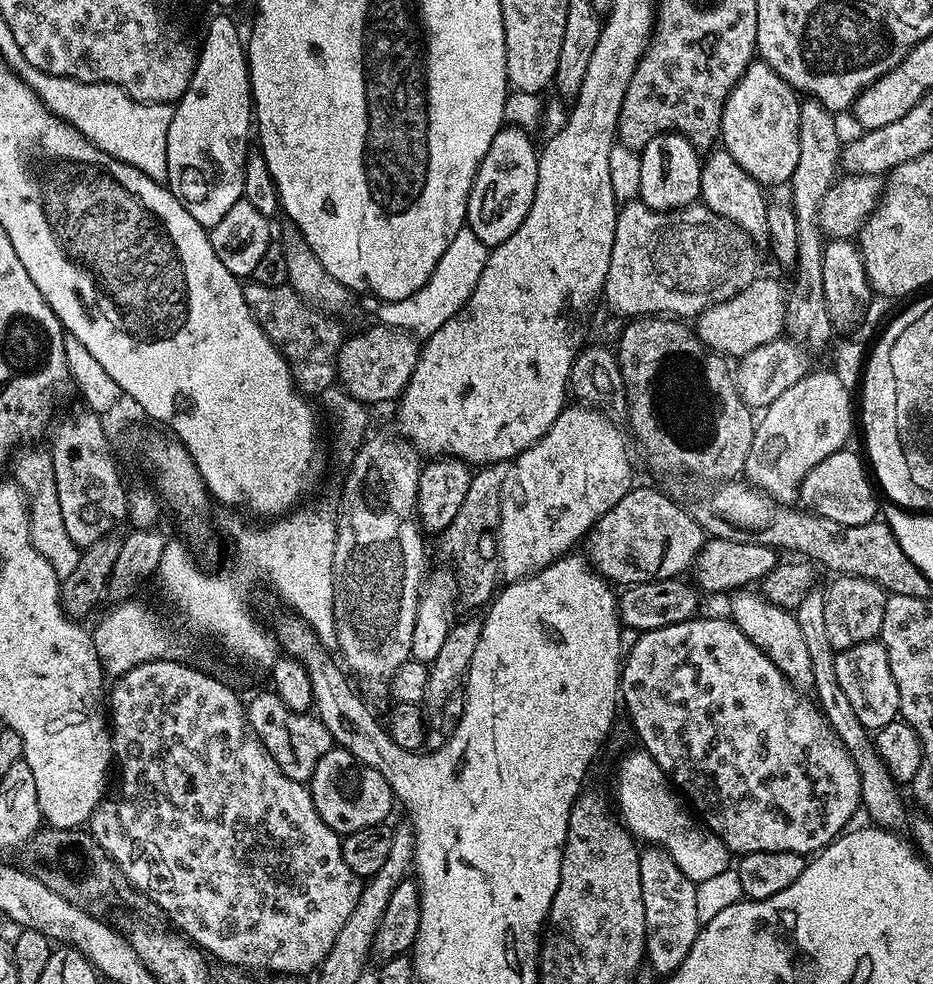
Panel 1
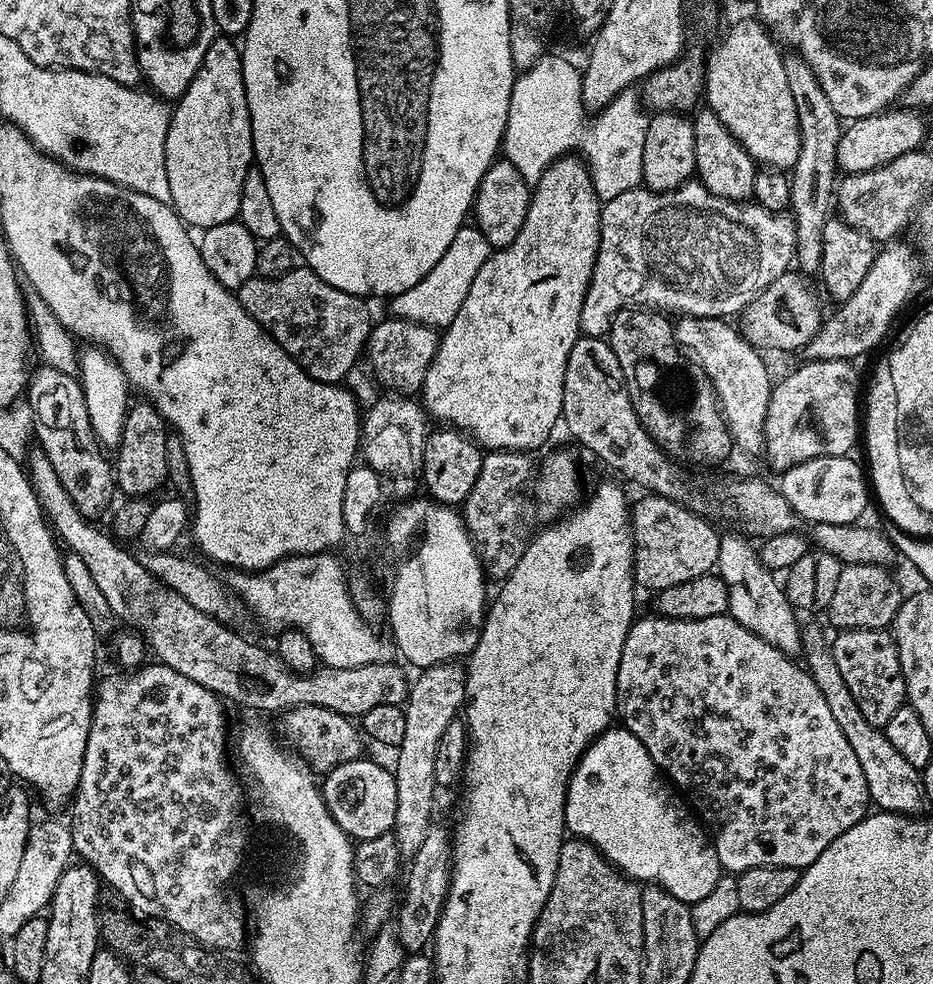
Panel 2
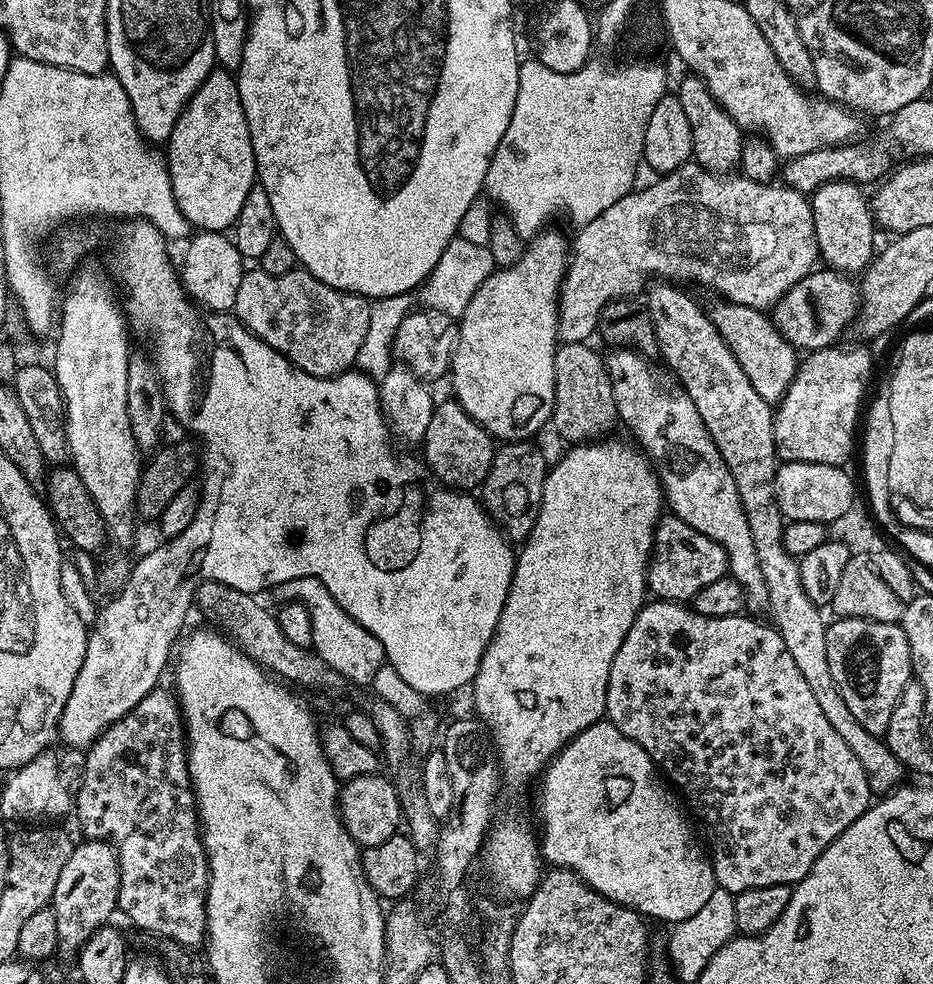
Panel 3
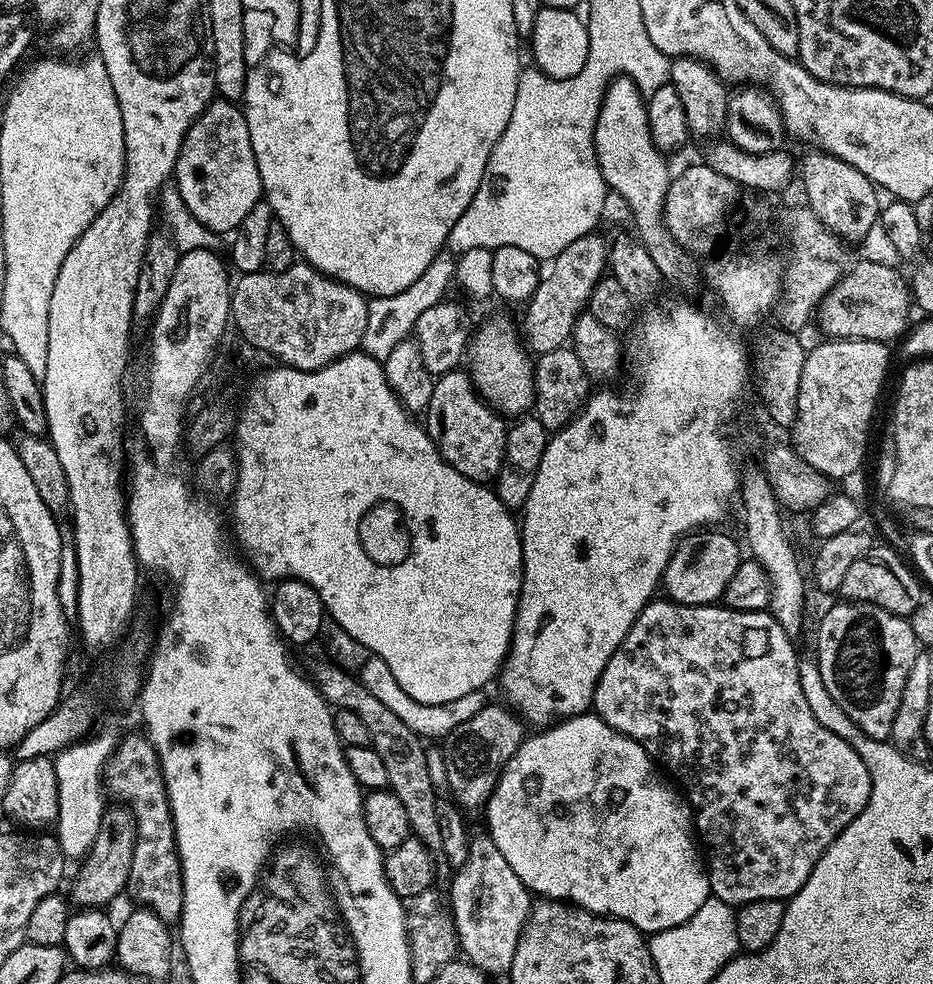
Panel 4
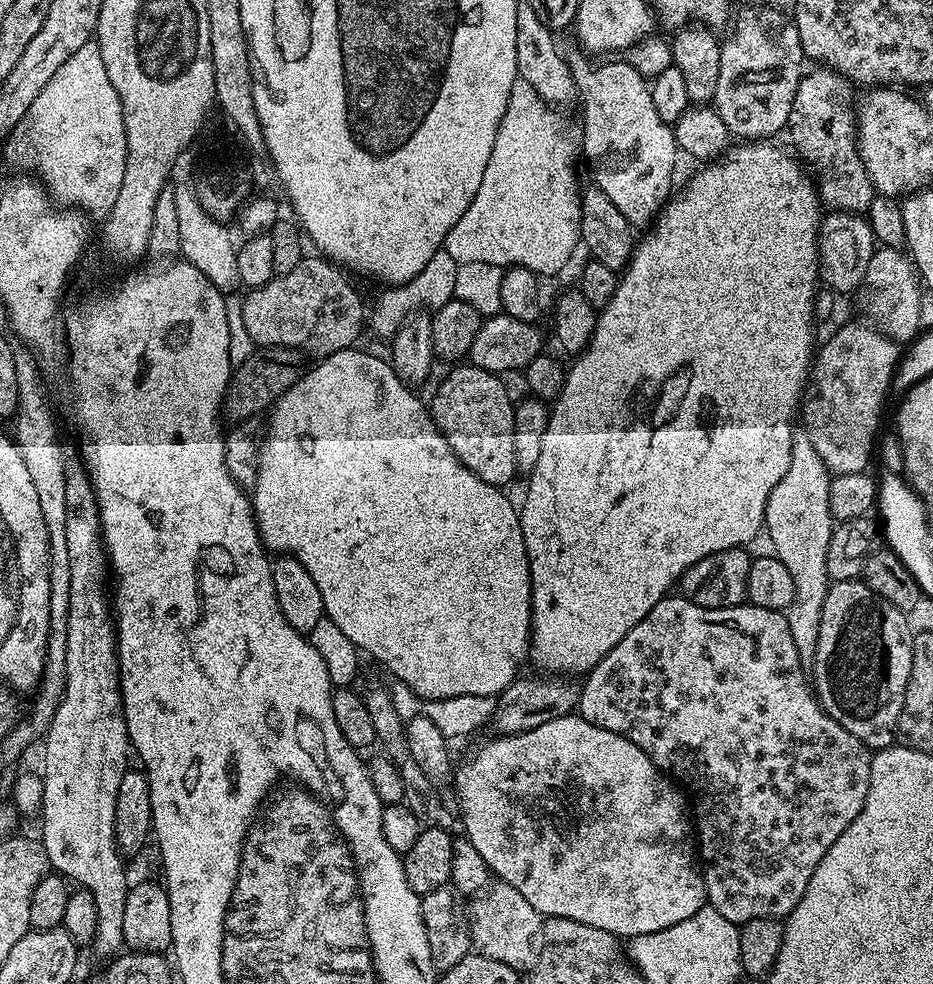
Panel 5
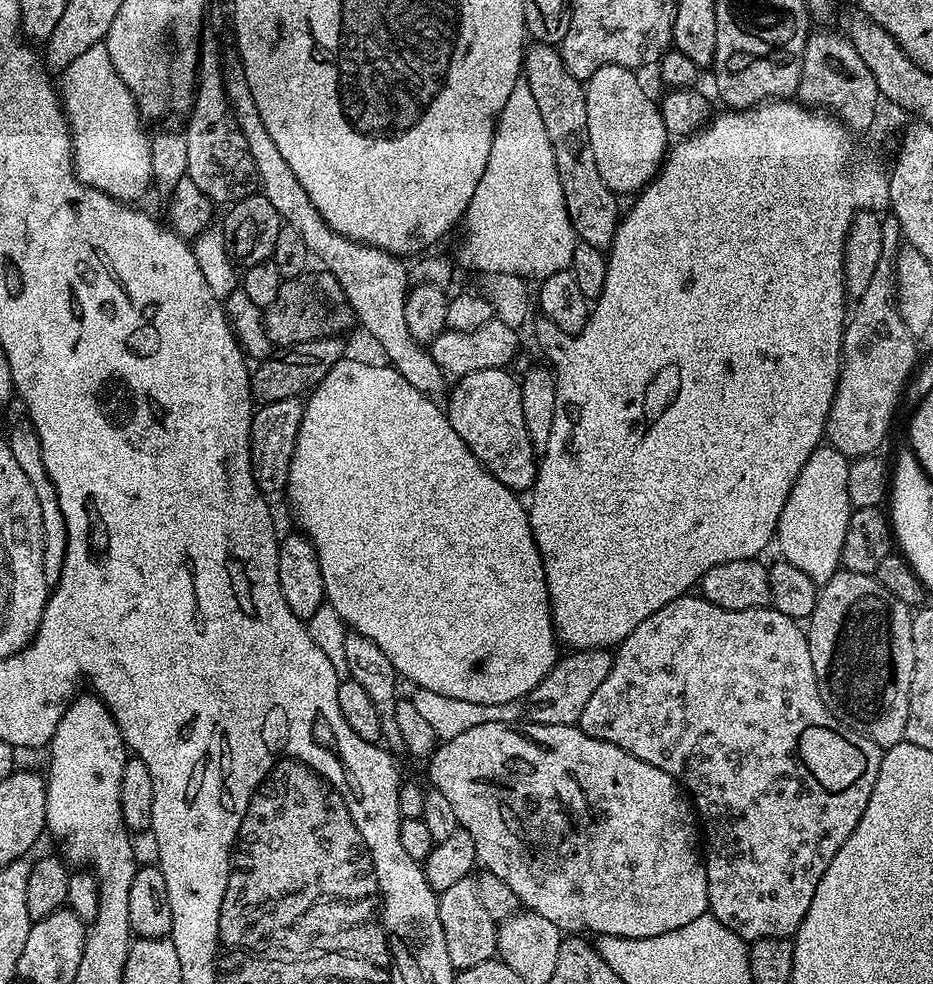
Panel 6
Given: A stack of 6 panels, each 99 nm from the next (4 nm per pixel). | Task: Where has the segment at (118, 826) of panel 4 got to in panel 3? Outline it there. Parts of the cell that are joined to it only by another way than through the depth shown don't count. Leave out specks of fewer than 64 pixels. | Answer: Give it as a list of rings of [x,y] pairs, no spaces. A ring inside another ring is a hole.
[[[85,839],[83,843],[77,843],[70,858],[66,858],[66,866],[62,866],[62,874],[58,874],[58,886],[54,886],[50,905],[54,918],[58,918],[60,948],[72,954],[79,953],[94,930],[111,921],[108,919],[112,911],[117,911],[120,902],[120,863],[115,847],[107,840]]]

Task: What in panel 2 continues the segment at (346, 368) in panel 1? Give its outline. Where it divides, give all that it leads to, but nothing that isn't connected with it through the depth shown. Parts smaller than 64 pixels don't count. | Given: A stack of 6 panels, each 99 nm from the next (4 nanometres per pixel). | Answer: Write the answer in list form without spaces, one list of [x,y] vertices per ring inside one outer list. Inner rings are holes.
[[[387,319],[381,324],[380,321],[373,323],[366,345],[367,367],[376,377],[377,385],[385,389],[399,390],[404,394],[419,393],[424,387],[426,370],[430,370],[430,362],[434,362],[434,354],[440,345],[441,333],[437,329],[427,328],[418,322]]]

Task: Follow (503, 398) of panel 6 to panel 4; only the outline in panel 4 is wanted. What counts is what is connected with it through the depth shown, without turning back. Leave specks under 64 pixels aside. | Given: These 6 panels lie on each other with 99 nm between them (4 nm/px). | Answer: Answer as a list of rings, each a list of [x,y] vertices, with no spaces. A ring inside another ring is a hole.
[[[467,371],[445,372],[435,377],[435,382],[434,394],[430,394],[428,403],[426,427],[440,457],[454,466],[458,474],[470,478],[476,484],[495,481],[504,461],[508,433],[505,417],[480,396]]]

